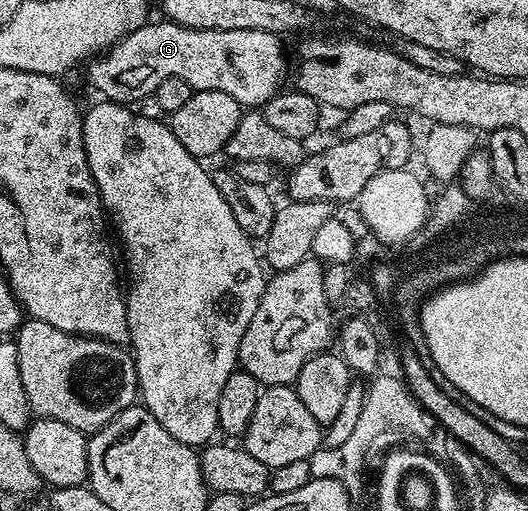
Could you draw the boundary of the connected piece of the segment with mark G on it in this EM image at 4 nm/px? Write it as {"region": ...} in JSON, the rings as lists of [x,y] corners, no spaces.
{"region":[[[147,22],[89,61],[90,84],[99,97],[130,106],[152,96],[164,78],[184,78],[197,91],[224,91],[241,106],[254,110],[285,85],[283,37],[264,30],[202,31],[161,23]]]}

